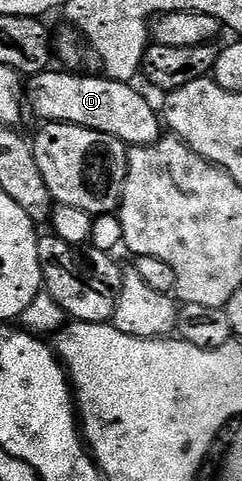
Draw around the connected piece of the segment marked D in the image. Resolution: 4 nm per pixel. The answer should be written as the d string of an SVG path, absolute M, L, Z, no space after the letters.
M75 69L55 70L38 71L26 80L25 103L36 115L36 120L81 125L101 132L108 140L120 139L126 145L142 145L160 138L161 120L151 108L148 96L122 83L119 80L122 78L108 77L103 73L78 75L80 72Z

